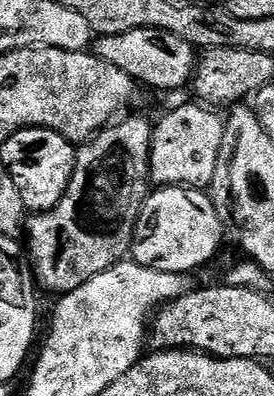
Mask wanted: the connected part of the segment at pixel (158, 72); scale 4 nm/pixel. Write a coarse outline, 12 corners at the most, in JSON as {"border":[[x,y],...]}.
{"border":[[175,33],[102,35],[95,54],[139,85],[190,84],[198,52]]}

